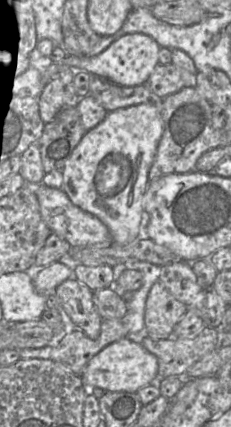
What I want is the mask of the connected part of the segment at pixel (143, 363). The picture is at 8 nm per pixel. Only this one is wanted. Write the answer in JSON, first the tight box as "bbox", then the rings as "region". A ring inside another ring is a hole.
{"bbox":[80,338,158,393],"region":[[[123,338],[103,348],[87,364],[80,377],[89,389],[109,392],[136,393],[139,389],[157,383],[158,360],[139,342]]]}

